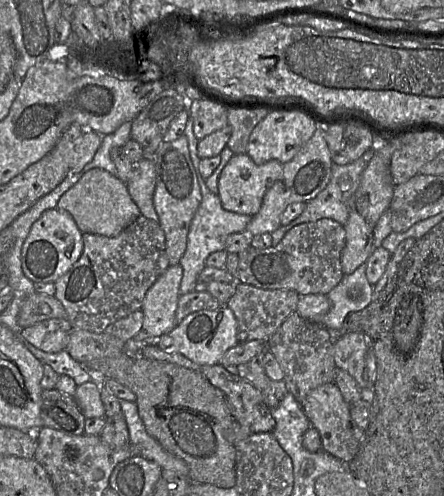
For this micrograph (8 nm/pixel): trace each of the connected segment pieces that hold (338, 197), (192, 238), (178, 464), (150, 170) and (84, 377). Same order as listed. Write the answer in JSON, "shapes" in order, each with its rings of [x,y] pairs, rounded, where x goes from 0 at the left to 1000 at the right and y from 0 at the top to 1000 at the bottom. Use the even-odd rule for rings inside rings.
{"shapes":[[[[842,300],[829,302],[820,313],[797,327],[779,333],[761,333],[750,329],[745,337],[745,359],[730,383],[725,383],[709,399],[689,407],[689,417],[678,433],[646,454],[633,454],[626,462],[610,470],[613,496],[626,492],[642,472],[660,458],[689,448],[709,448],[718,442],[741,440],[759,446],[768,454],[777,454],[784,446],[786,425],[791,417],[791,401],[797,397],[811,359],[842,313]]],[[[439,339],[439,349],[450,375],[455,403],[432,442],[423,470],[419,506],[405,522],[412,540],[412,558],[405,573],[405,595],[439,587],[446,554],[464,538],[466,518],[489,506],[509,502],[509,482],[523,470],[552,468],[570,435],[536,431],[500,417],[493,393],[475,387],[453,349]]],[[[270,804],[273,829],[286,855],[293,897],[309,917],[354,933],[365,946],[383,948],[426,964],[417,929],[374,909],[327,865],[304,810]]],[[[322,319],[300,329],[297,357],[282,369],[291,391],[311,415],[318,433],[356,448],[345,397],[351,377],[351,341],[345,323]]],[[[59,692],[59,700],[97,736],[110,736],[133,758],[160,760],[173,778],[200,768],[221,770],[218,750],[173,730],[149,704],[128,712],[106,712],[68,692]]]]}

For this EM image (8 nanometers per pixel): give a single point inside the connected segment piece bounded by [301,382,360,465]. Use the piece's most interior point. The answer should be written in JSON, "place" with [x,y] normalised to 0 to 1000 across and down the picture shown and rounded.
{"place":[732,821]}

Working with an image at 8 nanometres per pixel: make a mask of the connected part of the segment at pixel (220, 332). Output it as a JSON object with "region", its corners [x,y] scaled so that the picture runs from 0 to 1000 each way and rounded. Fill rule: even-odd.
{"region":[[[511,617],[430,631],[383,669],[354,683],[354,698],[365,706],[403,710],[450,736],[491,734],[507,710],[536,692],[536,651],[525,627]]]}

